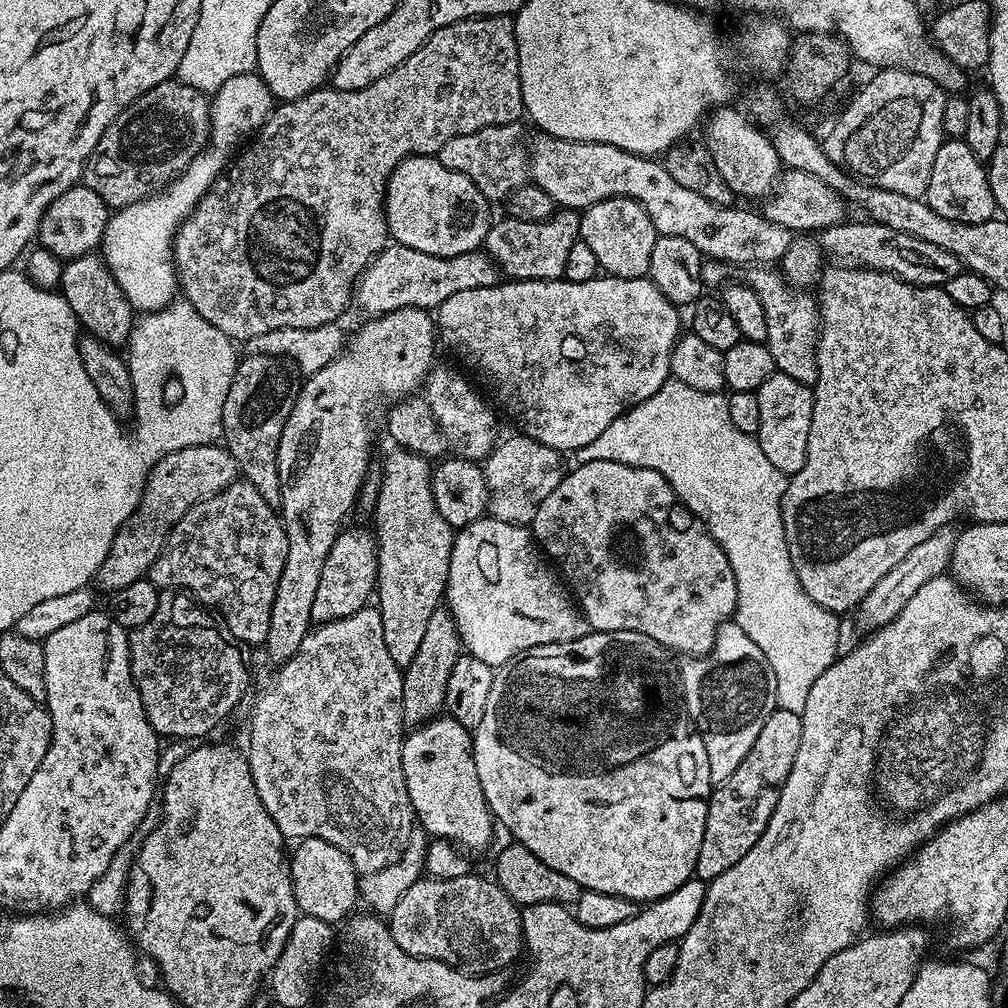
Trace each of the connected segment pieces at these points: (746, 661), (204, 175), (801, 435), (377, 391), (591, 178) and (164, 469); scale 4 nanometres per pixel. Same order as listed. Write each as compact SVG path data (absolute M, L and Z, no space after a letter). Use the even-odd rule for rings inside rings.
M735 622L724 624L716 631L714 646L705 656L689 659L685 664L688 665L680 676L684 683L682 704L700 733L702 746L706 746L710 778L717 785L738 770L738 762L750 754L750 746L754 746L766 718L777 707L776 679L762 650L750 642L746 630Z
M253 71L230 78L215 91L210 107L210 146L198 152L186 170L163 190L147 196L145 200L115 209L104 227L103 262L112 271L122 294L126 294L137 313L161 312L177 299L176 261L172 258L172 242L176 238L176 231L195 210L208 189L220 179L230 157L237 151L236 143L243 136L251 137L267 120L274 107L274 97L264 79Z
M775 371L770 378L766 378L766 382L762 382L755 394L758 398L758 439L762 454L766 454L772 465L778 466L778 470L791 478L798 470L802 470L806 462L806 442L810 438L810 418L814 414L812 388Z
M399 308L368 318L353 336L351 333L339 356L299 385L294 410L290 410L290 418L286 418L282 438L278 442L278 515L284 521L288 549L286 566L282 570L282 578L278 578L278 590L274 594L274 610L270 610L270 634L263 643L273 665L279 666L294 658L294 654L298 654L298 646L302 646L302 638L306 638L313 627L314 594L322 578L322 566L326 566L326 554L330 554L330 546L334 546L340 537L346 524L344 519L355 509L360 485L370 472L368 443L372 440L372 428L368 425L368 415L383 400L395 402L419 393L424 379L434 367L432 359L436 356L436 348L438 329L433 317L422 308Z
M537 131L536 137L531 137L527 145L528 175L531 183L538 185L554 202L564 210L583 210L594 203L616 196L625 196L627 199L637 200L642 209L646 210L650 221L661 236L677 236L686 238L686 242L694 242L698 246L701 257L718 260L722 264L735 266L776 266L791 246L794 234L789 228L778 226L770 222L759 211L751 212L748 208L715 204L694 190L686 190L686 186L678 186L674 177L665 170L659 159L630 154L618 146L610 146L602 142L582 142L581 140L567 140L552 136L548 132Z
M215 443L176 450L158 461L139 493L132 516L118 530L110 546L110 554L106 554L106 562L102 562L96 572L95 583L100 584L99 591L111 594L122 590L122 586L130 586L130 582L145 579L158 554L162 554L168 531L176 525L178 518L182 518L190 506L218 494L237 478L238 469L234 458L227 448Z

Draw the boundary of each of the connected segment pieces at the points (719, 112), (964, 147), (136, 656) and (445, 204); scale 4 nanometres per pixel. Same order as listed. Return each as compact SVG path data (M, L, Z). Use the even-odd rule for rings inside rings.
M721 106L706 120L706 143L714 158L714 166L718 166L726 186L730 186L730 190L737 197L767 197L782 175L778 150L774 150L771 135L763 127L757 126L747 115L744 117L738 109L732 107Z
M962 138L945 139L938 150L934 157L934 170L930 170L926 199L935 212L942 214L942 218L959 224L981 224L993 219L998 212L990 190L988 169Z
M165 591L150 622L131 629L128 649L132 655L132 677L146 718L157 736L169 736L172 739L169 741L196 742L207 737L204 735L214 731L239 706L240 699L248 692L248 660L244 657L245 649L223 622L193 600L187 592Z
M407 156L388 177L388 188L384 192L384 217L388 223L388 235L402 246L422 250L431 256L457 256L477 251L488 237L488 229L494 223L490 201L466 178L466 174L447 169L436 156Z

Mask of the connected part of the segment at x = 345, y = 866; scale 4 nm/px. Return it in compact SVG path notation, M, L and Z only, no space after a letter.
M306 838L291 849L290 863L296 907L303 915L322 918L322 922L333 926L347 921L353 915L352 907L356 902L358 904L360 896L358 873L350 858L338 850L338 846L322 838Z

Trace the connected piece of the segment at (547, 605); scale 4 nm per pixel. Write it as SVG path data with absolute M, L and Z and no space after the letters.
M491 518L475 520L455 533L450 554L446 608L452 613L456 632L460 635L461 645L467 655L493 666L502 665L534 646L582 638L590 630L588 619L534 543L531 531L523 524Z

